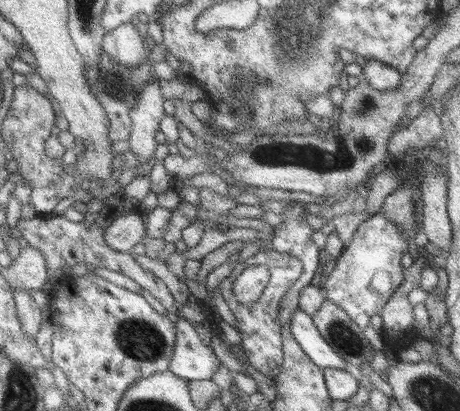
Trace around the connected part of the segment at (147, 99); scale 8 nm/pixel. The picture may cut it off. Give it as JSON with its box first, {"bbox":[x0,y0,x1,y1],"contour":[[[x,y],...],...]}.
{"bbox":[126,77,164,166],"contour":[[[154,77],[141,86],[129,111],[131,129],[126,140],[128,152],[135,157],[137,166],[148,162],[156,147],[154,135],[164,115],[163,101],[159,82]]]}

